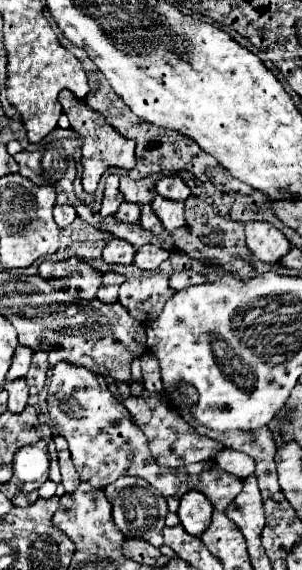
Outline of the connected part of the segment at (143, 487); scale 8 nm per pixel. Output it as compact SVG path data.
M123 477L111 483L105 489L105 495L113 507L113 521L127 539L145 539L153 547L163 545L161 529L165 527L165 515L169 511L167 511L167 501L157 493L155 487L151 487L145 479L139 477Z

